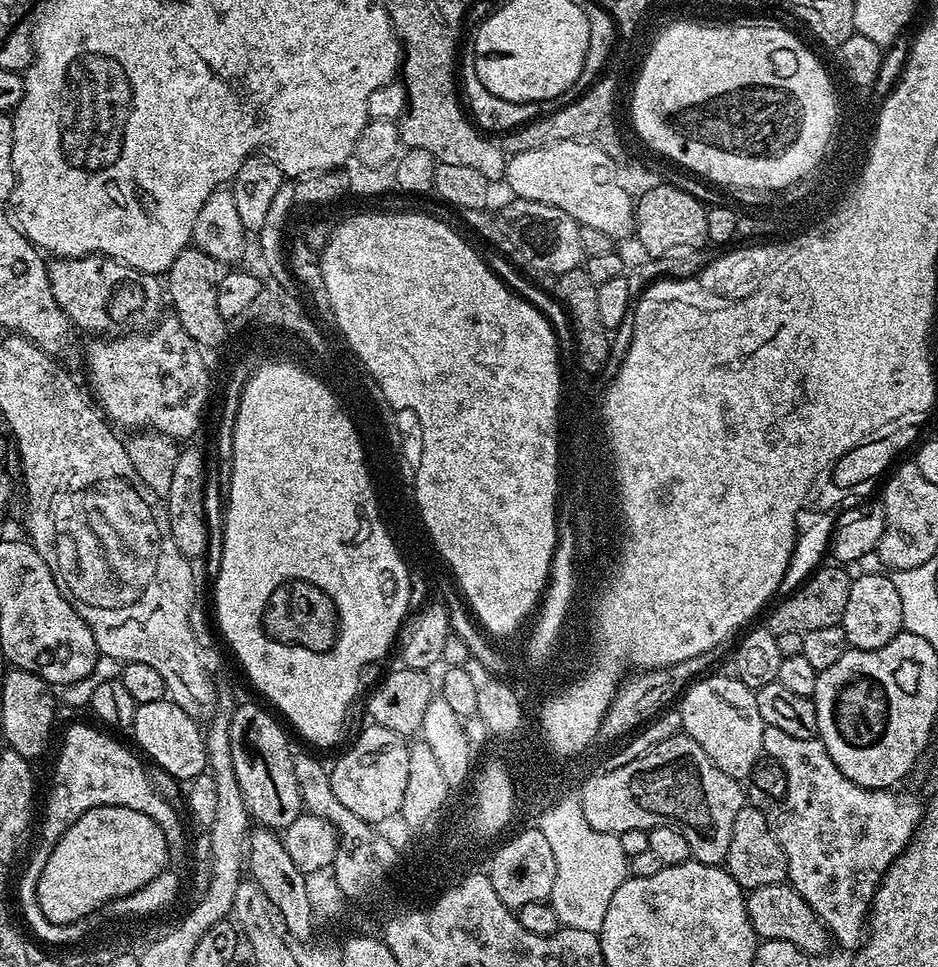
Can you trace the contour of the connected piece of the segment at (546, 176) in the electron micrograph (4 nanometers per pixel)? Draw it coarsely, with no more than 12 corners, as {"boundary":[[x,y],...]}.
{"boundary":[[562,141],[509,155],[513,197],[566,210],[616,242],[634,200],[601,147]]}

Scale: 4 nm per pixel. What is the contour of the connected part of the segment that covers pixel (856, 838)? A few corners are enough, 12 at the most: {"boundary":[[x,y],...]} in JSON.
{"boundary":[[765,727],[787,883],[859,949],[922,804]]}

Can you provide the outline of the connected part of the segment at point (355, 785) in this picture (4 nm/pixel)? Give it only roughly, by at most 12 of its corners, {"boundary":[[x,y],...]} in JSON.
{"boundary":[[368,729],[330,775],[334,798],[376,826],[406,794],[405,737]]}

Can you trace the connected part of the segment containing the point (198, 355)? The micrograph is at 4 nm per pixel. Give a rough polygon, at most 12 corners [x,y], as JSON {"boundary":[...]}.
{"boundary":[[176,315],[93,339],[88,380],[117,429],[183,442],[208,364]]}

